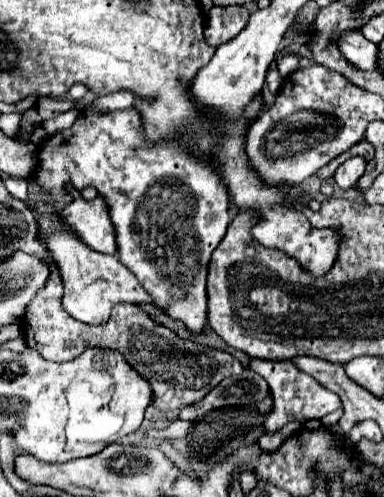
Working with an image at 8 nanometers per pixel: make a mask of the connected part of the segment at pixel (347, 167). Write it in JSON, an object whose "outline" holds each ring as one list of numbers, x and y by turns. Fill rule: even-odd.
{"outline":[[353,156,353,158,349,158,347,162,343,162,343,164,337,168,333,180,337,182,339,188,347,190,347,188,351,188,351,186,357,184,357,180,359,180,359,178,363,176,363,172,365,172,365,166,367,166,365,158]]}

